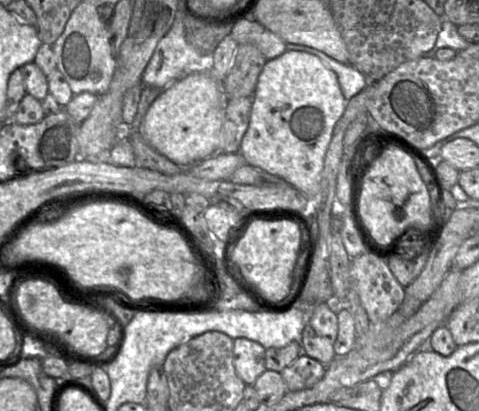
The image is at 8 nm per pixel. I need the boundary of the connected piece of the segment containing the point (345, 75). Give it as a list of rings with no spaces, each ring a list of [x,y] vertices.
[[[286,43],[287,50],[304,51],[317,56],[321,61],[337,75],[341,91],[350,100],[360,93],[367,85],[367,77],[351,64],[342,63],[328,54],[307,45]]]

